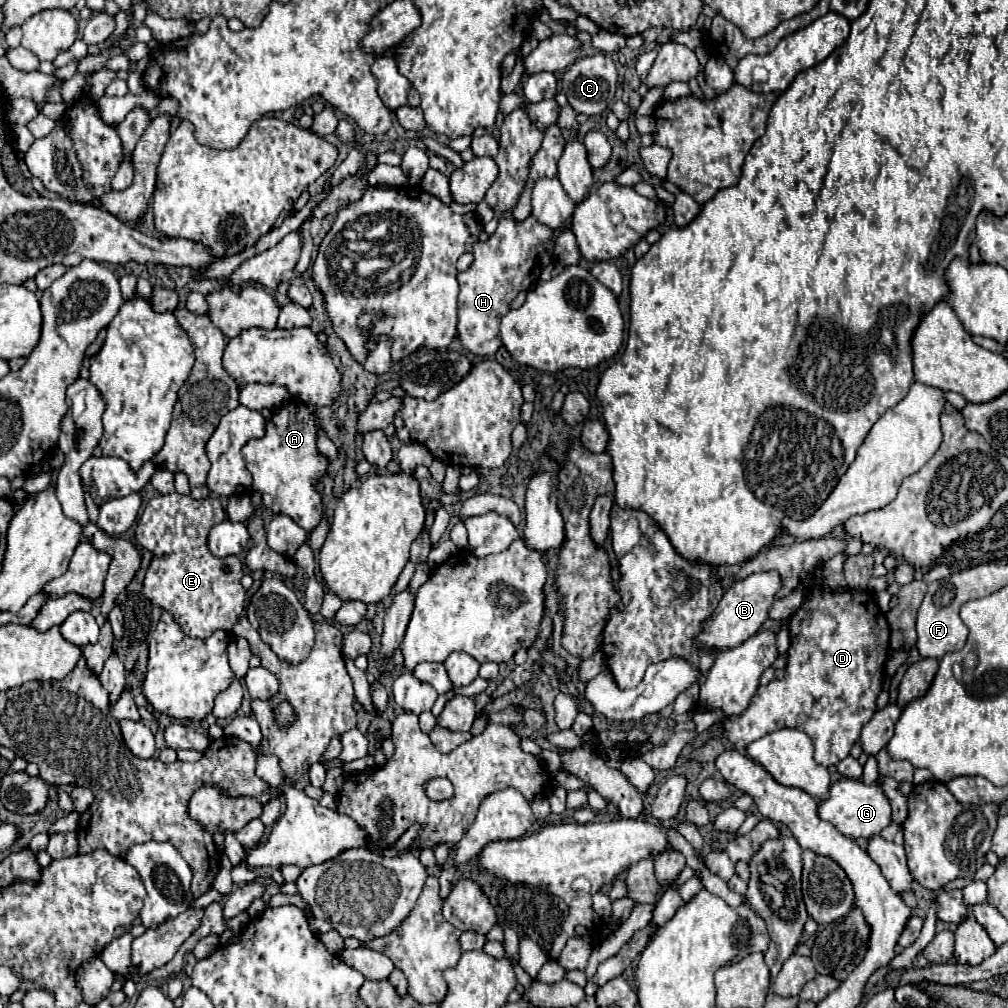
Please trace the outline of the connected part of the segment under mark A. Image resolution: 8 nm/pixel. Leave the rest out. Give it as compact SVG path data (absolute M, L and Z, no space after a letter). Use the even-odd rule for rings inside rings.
M288 399L266 419L264 437L250 439L250 443L242 447L248 471L254 477L252 489L262 495L262 505L266 509L280 507L282 515L292 517L306 531L312 531L324 515L322 495L316 491L316 483L326 475L328 459L320 455L316 447L318 431L320 421L316 413L306 403Z

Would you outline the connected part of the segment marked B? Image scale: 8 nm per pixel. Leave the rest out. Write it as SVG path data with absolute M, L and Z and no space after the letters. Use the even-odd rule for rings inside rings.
M776 571L752 573L746 579L740 579L734 587L730 587L724 593L722 601L718 603L718 609L704 623L704 631L696 637L696 645L702 647L702 649L706 649L706 647L726 649L726 647L736 647L736 645L744 643L768 619L768 609L772 607L780 587L782 587L782 579L780 579L780 575Z

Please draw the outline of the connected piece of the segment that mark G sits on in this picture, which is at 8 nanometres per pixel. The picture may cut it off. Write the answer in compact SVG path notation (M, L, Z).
M838 779L830 787L830 797L818 805L818 815L824 821L830 821L842 835L858 839L878 835L884 827L892 823L890 819L890 801L884 791L876 785L866 785L860 779Z

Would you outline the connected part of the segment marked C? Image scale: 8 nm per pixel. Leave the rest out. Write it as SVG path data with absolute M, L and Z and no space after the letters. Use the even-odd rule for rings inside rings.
M596 53L592 57L582 57L580 61L576 61L560 79L560 87L562 93L568 97L568 103L572 105L572 109L576 113L586 113L586 115L598 115L604 113L610 103L614 101L614 93L616 93L616 81L618 81L618 73L616 73L616 65L610 59L610 55L604 53Z

